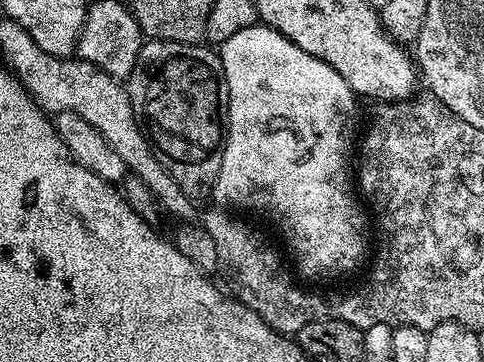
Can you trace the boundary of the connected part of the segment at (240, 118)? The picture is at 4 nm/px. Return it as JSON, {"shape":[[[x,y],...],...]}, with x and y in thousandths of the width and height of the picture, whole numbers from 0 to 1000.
{"shape":[[[529,64],[506,75],[506,86],[490,86],[490,97],[481,97],[481,108],[459,116],[457,133],[450,138],[448,155],[457,177],[461,177],[461,229],[465,238],[465,387],[461,392],[461,425],[457,428],[457,472],[444,486],[444,508],[440,514],[440,555],[446,569],[475,572],[479,580],[504,577],[510,588],[529,588],[535,599],[545,599],[552,610],[562,610],[572,630],[585,641],[585,666],[593,674],[593,688],[601,696],[601,710],[610,718],[610,732],[618,740],[616,762],[626,765],[709,765],[715,754],[725,754],[750,718],[756,724],[762,710],[762,688],[758,699],[758,622],[762,633],[762,610],[754,597],[752,580],[746,575],[744,547],[738,541],[736,525],[729,519],[729,425],[738,412],[738,367],[733,378],[733,279],[738,282],[738,260],[721,240],[721,229],[713,229],[713,218],[705,218],[705,207],[663,163],[655,163],[647,152],[638,152],[638,141],[622,141],[622,130],[614,130],[597,108],[589,108],[572,83],[558,80],[552,69]]]}

